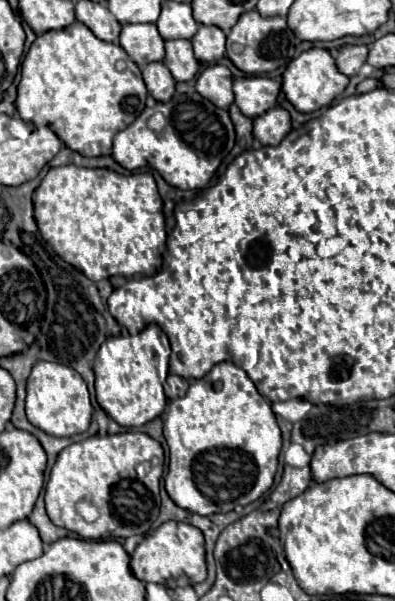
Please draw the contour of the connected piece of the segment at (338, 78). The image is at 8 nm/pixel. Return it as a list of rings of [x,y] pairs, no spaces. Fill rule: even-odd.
[[[323,48],[305,50],[283,72],[283,92],[299,112],[315,112],[323,106],[329,106],[347,88],[347,84],[349,78],[337,70],[331,54]]]

